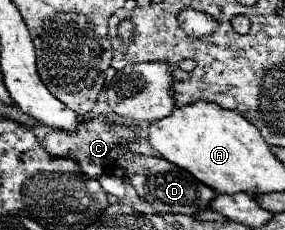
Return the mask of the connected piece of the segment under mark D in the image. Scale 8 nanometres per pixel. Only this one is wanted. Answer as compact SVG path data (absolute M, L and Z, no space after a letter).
M133 152L125 154L123 158L119 158L117 162L127 178L131 180L131 184L135 186L137 194L141 198L145 198L155 210L157 214L165 214L165 212L175 212L175 214L195 214L201 210L207 210L207 204L217 196L215 190L211 190L209 186L201 184L199 180L195 180L189 172L181 170L179 166L171 164L165 158L155 158L155 156L135 156Z

